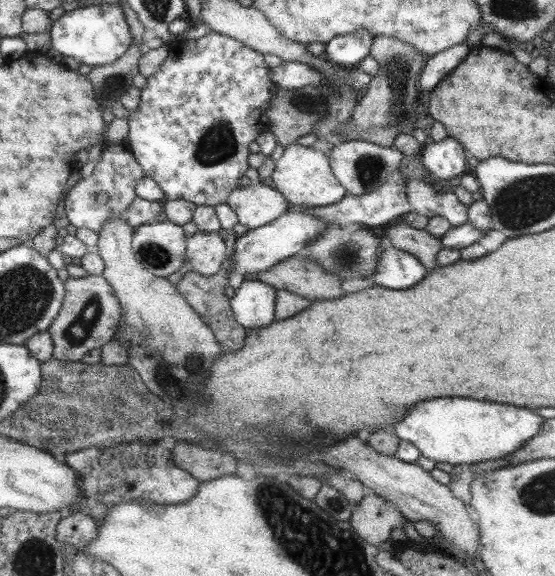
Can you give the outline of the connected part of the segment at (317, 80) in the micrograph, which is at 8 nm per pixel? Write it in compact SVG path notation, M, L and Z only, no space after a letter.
M284 62L282 66L272 68L274 84L280 89L295 89L303 86L317 88L324 79L316 70L300 62Z

